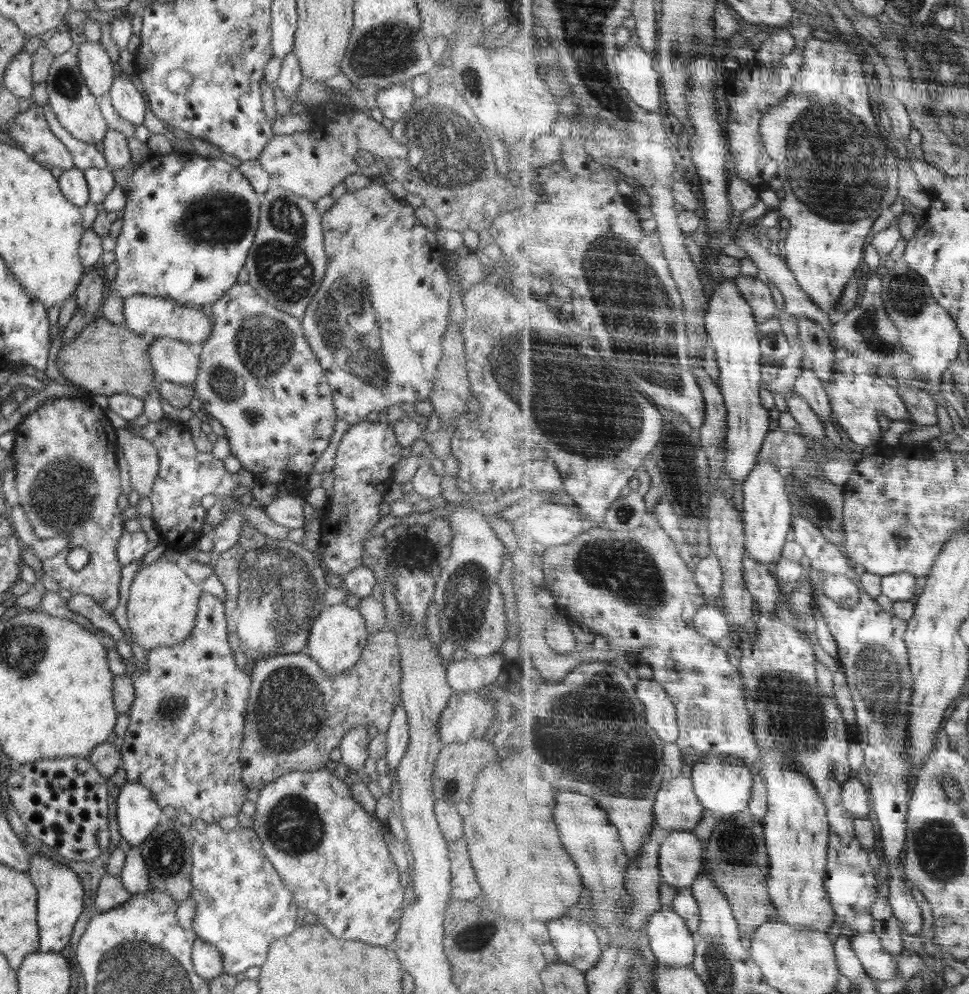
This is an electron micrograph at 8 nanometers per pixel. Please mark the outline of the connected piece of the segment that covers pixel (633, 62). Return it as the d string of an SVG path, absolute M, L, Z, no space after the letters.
M627 45L616 56L619 78L636 104L656 112L664 104L660 72L654 66L654 58L642 46Z

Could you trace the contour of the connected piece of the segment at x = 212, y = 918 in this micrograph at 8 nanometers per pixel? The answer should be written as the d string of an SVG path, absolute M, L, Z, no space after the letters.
M193 819L189 824L193 838L192 848L192 893L196 915L193 918L193 932L197 938L212 944L222 956L224 974L241 977L248 968L262 967L272 942L288 937L300 923L299 907L290 891L284 886L280 875L264 855L262 841L253 828L236 827L224 830L218 823L207 823Z

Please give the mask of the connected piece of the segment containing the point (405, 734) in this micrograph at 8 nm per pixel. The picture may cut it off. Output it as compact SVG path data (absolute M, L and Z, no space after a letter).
M400 703L393 710L394 715L386 732L387 752L384 756L388 760L388 774L391 777L402 761L409 741L409 724L404 706Z

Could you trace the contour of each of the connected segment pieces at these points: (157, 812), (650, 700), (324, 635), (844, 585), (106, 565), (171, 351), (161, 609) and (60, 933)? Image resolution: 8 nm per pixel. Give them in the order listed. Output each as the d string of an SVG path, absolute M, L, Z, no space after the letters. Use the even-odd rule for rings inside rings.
M126 782L121 788L116 806L119 833L133 848L148 838L163 814L153 794L136 782Z
M654 679L640 680L637 684L639 697L647 707L648 724L666 743L677 742L681 728L677 704L660 682Z
M345 602L327 605L313 621L310 636L308 636L307 654L318 662L326 674L340 675L348 672L348 669L360 660L368 634L364 617L356 607L348 607Z
M814 570L811 582L814 592L824 589L824 593L838 601L843 607L855 607L860 602L858 586L851 584L846 575L825 574Z
M54 397L38 406L31 414L23 415L13 430L12 456L15 468L15 485L23 508L36 538L46 540L58 536L70 537L70 544L53 558L42 560L44 573L52 576L59 586L71 593L92 597L109 613L118 606L121 571L116 548L124 526L120 521L117 499L122 494L119 467L117 466L117 429L112 426L106 410L94 403L90 397ZM73 548L84 548L88 552L88 564L82 570L72 570L67 556Z
M160 336L150 339L150 363L159 379L178 384L194 384L199 378L199 356L192 352L189 344Z
M159 558L149 566L140 568L130 586L127 602L127 619L134 641L145 651L176 646L194 628L198 610L198 600L202 596L201 585L192 581L177 564Z
M32 854L30 868L26 872L36 886L37 897L37 928L39 929L40 952L60 952L70 942L78 917L84 910L84 889L76 872L70 870L58 860L48 856Z

